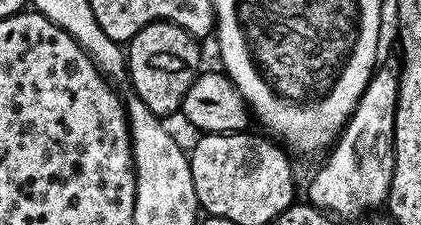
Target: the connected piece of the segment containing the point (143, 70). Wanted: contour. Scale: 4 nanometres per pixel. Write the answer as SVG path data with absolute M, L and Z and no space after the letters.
M169 21L150 22L126 43L126 77L131 78L134 97L142 100L151 114L166 116L180 113L185 92L189 92L193 80L201 73L199 46L200 39L194 38L183 26Z

